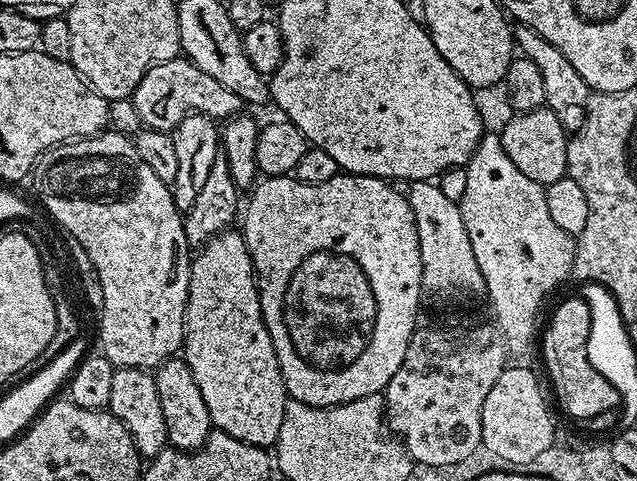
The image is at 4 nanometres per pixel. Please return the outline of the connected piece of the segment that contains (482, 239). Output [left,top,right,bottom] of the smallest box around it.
[459,131,577,357]

